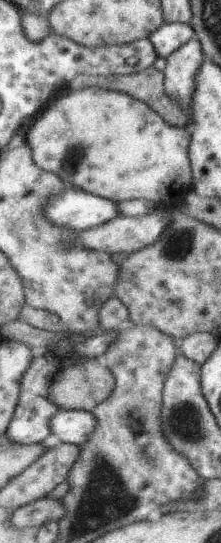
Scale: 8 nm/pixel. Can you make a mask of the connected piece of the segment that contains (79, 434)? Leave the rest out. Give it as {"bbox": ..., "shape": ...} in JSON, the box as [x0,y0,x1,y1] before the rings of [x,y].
{"bbox":[51,409,97,447],"shape":[[[61,409],[53,417],[51,431],[54,439],[81,447],[93,435],[95,425],[97,417],[93,411]]]}

